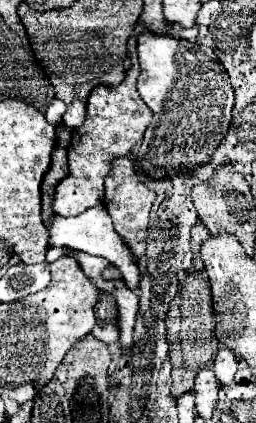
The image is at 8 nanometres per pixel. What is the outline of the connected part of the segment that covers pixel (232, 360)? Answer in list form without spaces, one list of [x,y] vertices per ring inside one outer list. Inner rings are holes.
[[[220,346],[216,352],[216,360],[214,360],[216,378],[222,384],[230,384],[236,374],[236,364],[238,364],[238,354],[230,352],[230,348],[226,348],[226,346]]]

